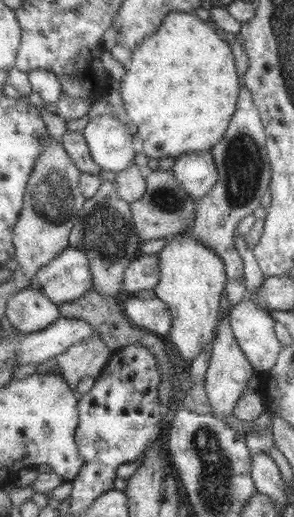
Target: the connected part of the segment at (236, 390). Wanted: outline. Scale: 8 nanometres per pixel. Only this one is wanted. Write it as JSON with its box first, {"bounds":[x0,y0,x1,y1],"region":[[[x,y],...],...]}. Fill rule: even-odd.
{"bounds":[205,314,257,420],"region":[[[229,314],[220,319],[216,336],[212,340],[211,359],[206,371],[205,389],[212,405],[212,415],[223,420],[225,415],[232,414],[235,404],[246,392],[249,379],[257,373],[251,362],[246,358],[231,329]]]}

